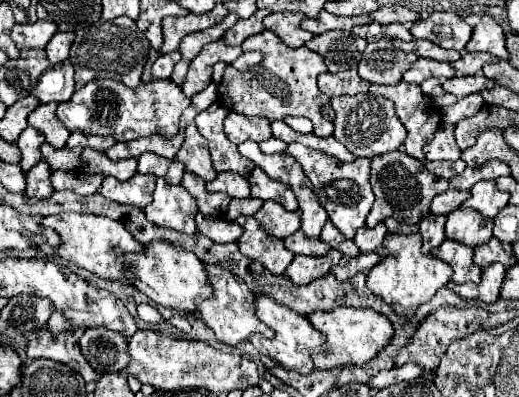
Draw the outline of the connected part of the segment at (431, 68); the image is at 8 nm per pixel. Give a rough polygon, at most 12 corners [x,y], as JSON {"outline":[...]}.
{"outline":[[417,59],[405,83],[423,83],[429,77],[449,79],[455,69],[449,63]]}

